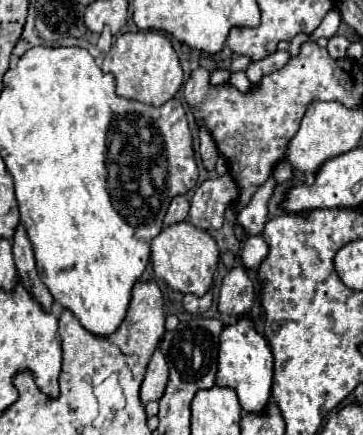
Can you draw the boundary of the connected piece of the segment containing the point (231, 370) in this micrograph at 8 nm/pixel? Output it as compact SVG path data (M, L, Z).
M239 316L235 324L225 326L221 332L219 372L217 372L215 384L235 388L245 412L263 412L263 408L271 396L271 382L273 382L271 348L265 342L265 338L253 328L253 322L247 316Z

